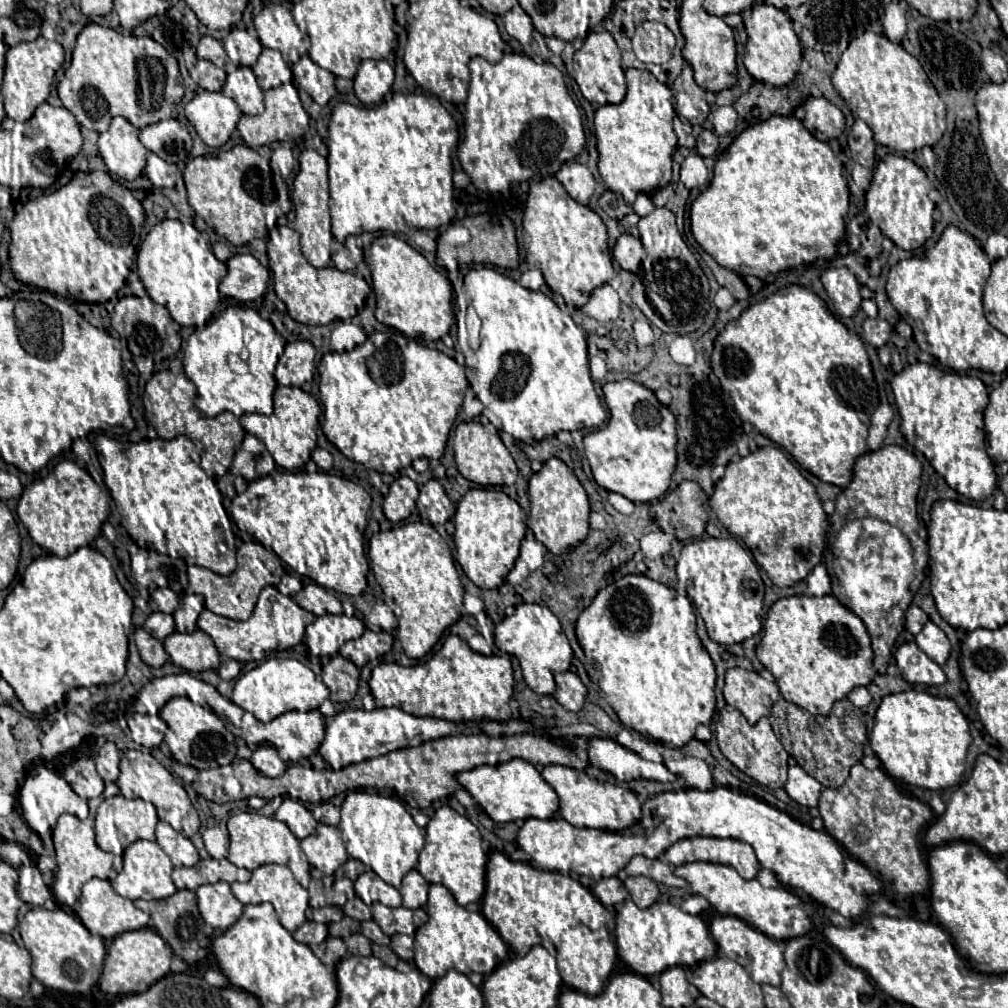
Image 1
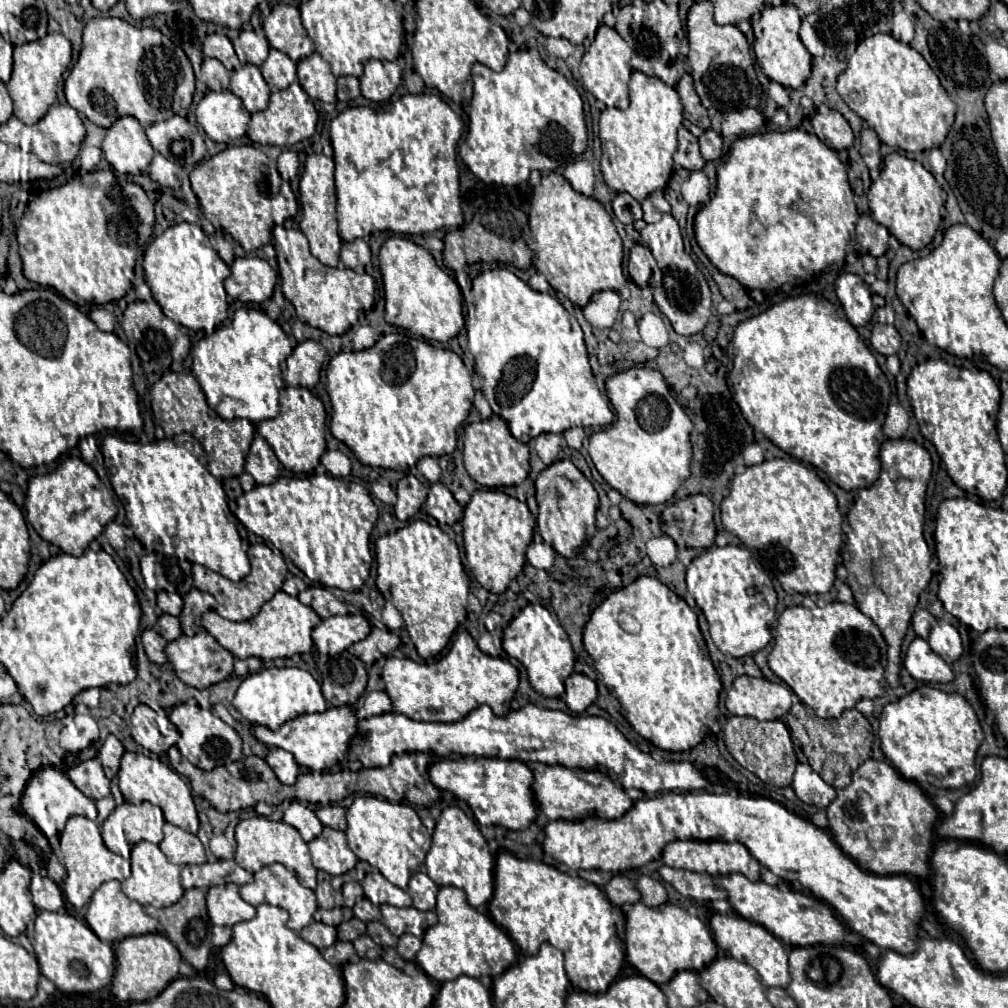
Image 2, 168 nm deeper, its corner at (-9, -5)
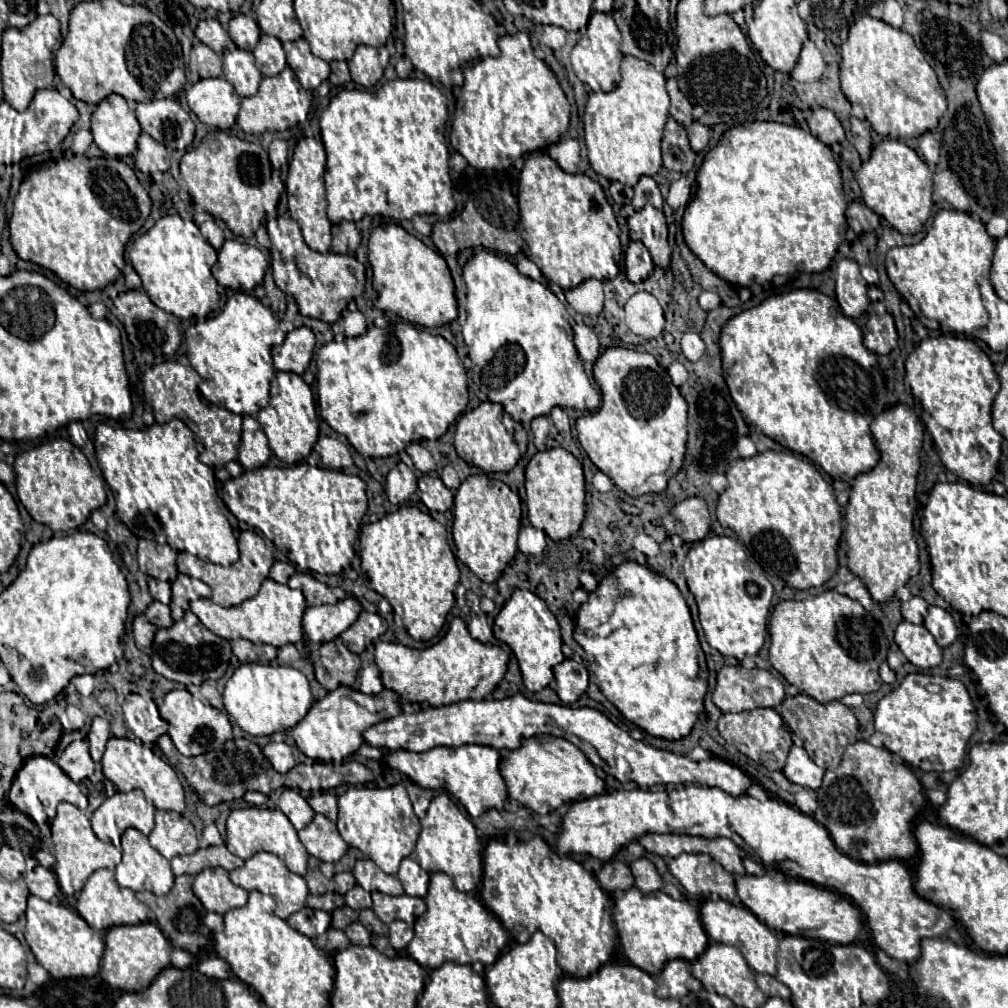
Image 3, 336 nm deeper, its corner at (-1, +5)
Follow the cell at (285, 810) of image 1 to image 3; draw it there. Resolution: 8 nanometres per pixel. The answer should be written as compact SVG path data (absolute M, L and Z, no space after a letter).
M284 790L282 796L278 798L278 808L288 816L288 820L294 824L296 830L302 830L308 822L312 822L314 818L314 810L312 806L294 790Z

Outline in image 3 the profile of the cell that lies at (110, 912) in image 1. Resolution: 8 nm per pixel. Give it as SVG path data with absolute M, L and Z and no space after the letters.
M96 870L88 882L84 884L78 896L78 914L94 928L94 930L108 930L120 924L142 924L148 920L148 906L136 898L130 888L118 886L112 870Z

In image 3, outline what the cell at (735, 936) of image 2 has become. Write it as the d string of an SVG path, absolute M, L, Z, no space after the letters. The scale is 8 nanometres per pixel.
M706 900L702 904L702 910L700 910L700 916L702 916L702 922L704 922L704 930L706 934L716 940L716 942L722 942L722 944L730 944L730 946L736 946L748 966L758 972L758 974L776 974L776 952L778 952L778 938L774 936L774 932L762 924L748 908L744 906L734 906L726 900Z

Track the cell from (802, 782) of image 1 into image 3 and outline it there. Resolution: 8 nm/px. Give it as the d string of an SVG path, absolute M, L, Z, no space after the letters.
M800 746L790 748L788 760L786 760L786 766L782 772L786 774L786 778L790 782L800 784L804 788L812 788L812 790L820 788L822 776L824 776L824 770L820 766L816 766L814 760Z

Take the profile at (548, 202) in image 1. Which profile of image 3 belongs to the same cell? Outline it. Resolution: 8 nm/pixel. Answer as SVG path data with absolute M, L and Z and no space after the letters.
M536 152L524 160L524 168L520 172L518 182L518 204L520 204L519 226L522 238L530 250L530 260L542 270L548 282L558 284L562 290L570 290L588 278L612 280L618 274L618 264L622 258L618 238L620 228L614 218L614 210L598 182L590 180L584 174L568 174L560 170L560 166L552 158L548 158L548 154Z

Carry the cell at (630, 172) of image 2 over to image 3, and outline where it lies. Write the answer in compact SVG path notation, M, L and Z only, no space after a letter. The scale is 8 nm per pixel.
M624 56L622 60L622 82L612 92L592 92L586 102L584 112L584 140L588 148L588 160L594 172L608 180L618 180L626 186L636 186L640 176L654 176L662 168L662 156L660 156L660 140L662 130L668 120L668 106L670 98L666 94L666 78L662 72L658 72L652 64Z

